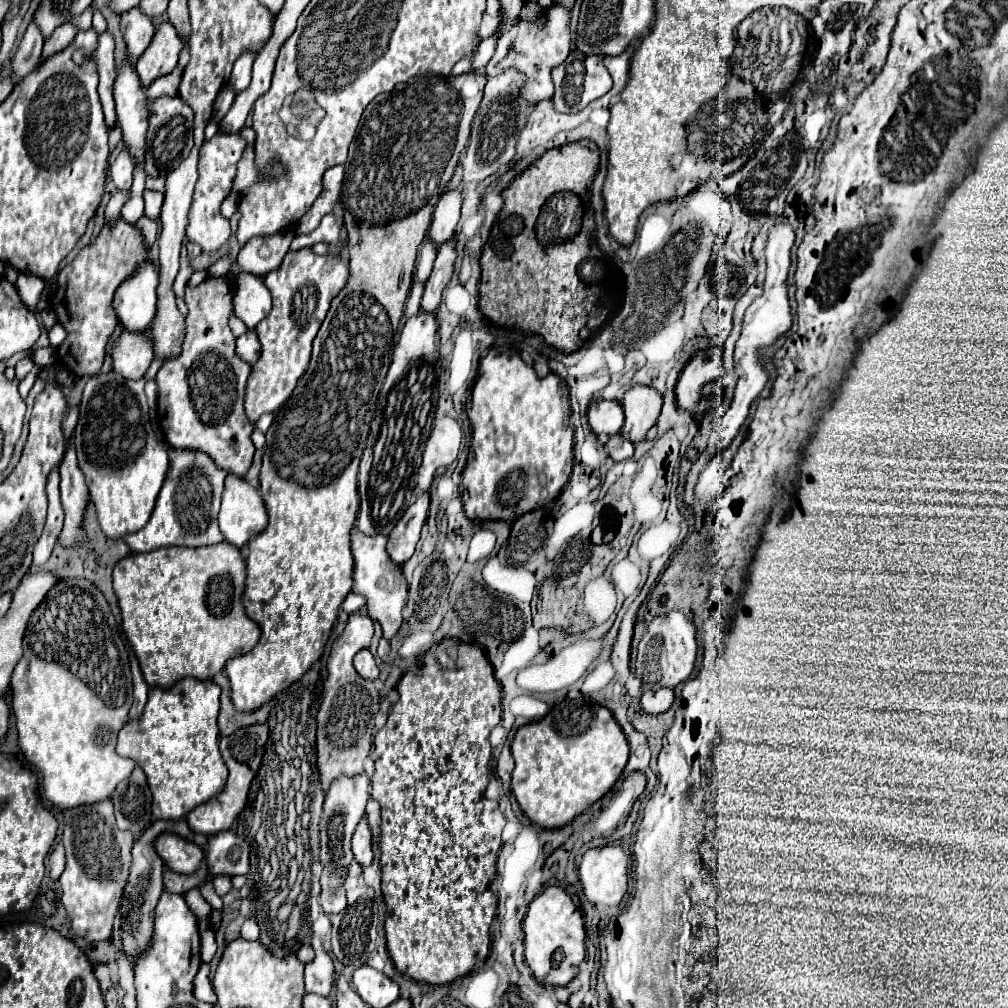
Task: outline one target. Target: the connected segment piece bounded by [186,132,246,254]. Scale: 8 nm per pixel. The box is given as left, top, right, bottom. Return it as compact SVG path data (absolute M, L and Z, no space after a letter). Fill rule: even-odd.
M216 134L200 148L198 160L198 182L194 188L194 200L188 212L188 226L186 236L190 242L198 244L204 254L212 254L228 244L230 238L230 222L220 214L220 202L228 196L232 188L232 180L236 176L236 164L242 158L246 144L238 134Z

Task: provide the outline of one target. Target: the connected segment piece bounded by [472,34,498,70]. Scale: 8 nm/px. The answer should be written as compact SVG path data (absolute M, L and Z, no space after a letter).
M492 34L492 36L488 36L486 40L480 42L478 52L474 56L474 62L472 62L472 70L482 70L488 64L488 60L494 56L496 42L498 42L498 34Z

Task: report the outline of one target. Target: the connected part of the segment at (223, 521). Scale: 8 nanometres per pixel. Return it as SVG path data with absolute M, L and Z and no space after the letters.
M228 476L224 482L222 508L218 516L220 532L226 542L242 548L250 538L258 536L268 522L266 506L256 488L238 476Z

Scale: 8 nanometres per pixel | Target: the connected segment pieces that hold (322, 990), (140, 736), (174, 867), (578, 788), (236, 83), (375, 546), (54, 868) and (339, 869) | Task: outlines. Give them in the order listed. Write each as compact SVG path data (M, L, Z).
M312 932L312 948L314 948L314 960L306 964L306 992L312 994L320 994L320 996L330 996L332 988L334 988L334 980L336 980L336 972L334 972L334 962L332 956L326 952L322 938Z
M184 678L170 690L152 688L148 694L148 702L142 718L134 724L126 724L126 728L118 734L116 752L124 758L132 758L148 778L148 786L152 792L152 814L158 820L180 820L186 818L196 806L216 798L224 790L224 782L228 780L228 770L218 752L218 710L220 710L220 686L212 680L200 682L194 678Z
M176 834L158 836L156 852L164 860L166 868L170 868L176 874L192 874L200 868L202 860L204 860L204 854L196 844L184 840Z
M566 698L558 702L542 720L518 728L512 740L512 756L516 762L516 768L512 772L512 792L522 812L534 824L542 828L562 828L586 808L590 808L596 800L600 800L616 784L628 762L628 754L628 740L608 708L586 698Z
M246 52L246 56L240 56L240 60L236 60L232 76L230 76L230 86L232 86L234 92L244 90L248 86L250 72L252 72L252 62L254 62L254 56L248 54L248 52Z
M356 524L350 530L350 544L352 544L352 556L354 556L354 594L362 594L366 598L366 608L372 620L380 622L384 638L390 640L400 624L402 624L402 608L406 606L408 598L408 584L402 572L402 566L398 566L390 554L386 552L388 536L366 536L356 528Z
M56 844L48 862L50 862L50 876L56 880L64 870L64 846L62 844Z
M366 774L336 780L336 784L332 784L324 800L324 810L320 820L320 862L322 866L332 868L332 872L336 872L342 880L346 878L348 866L354 862L354 856L350 850L350 838L360 818L364 816L364 808L368 802L368 786L370 786L370 780Z

